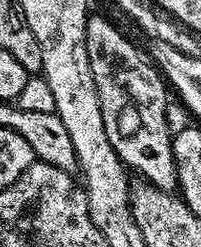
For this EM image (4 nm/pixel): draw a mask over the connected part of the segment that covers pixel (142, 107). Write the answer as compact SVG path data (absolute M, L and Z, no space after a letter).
M133 38L128 41L116 41L116 47L98 47L88 45L88 61L92 65L92 77L96 81L96 93L100 97L100 109L104 117L104 129L108 133L108 141L112 149L120 157L120 161L131 172L134 171L145 182L151 183L160 190L173 192L178 185L176 161L172 153L174 140L168 129L166 105L168 102L168 83L163 72L156 66L155 60L149 59Z

